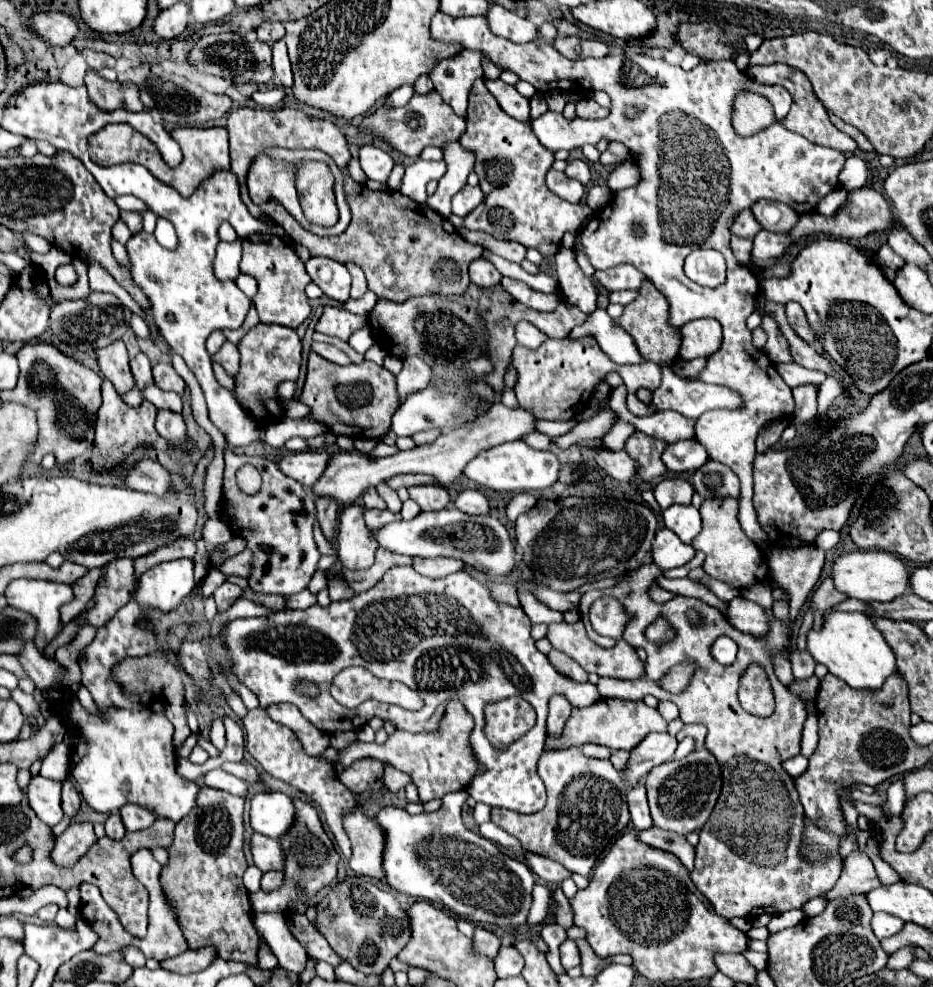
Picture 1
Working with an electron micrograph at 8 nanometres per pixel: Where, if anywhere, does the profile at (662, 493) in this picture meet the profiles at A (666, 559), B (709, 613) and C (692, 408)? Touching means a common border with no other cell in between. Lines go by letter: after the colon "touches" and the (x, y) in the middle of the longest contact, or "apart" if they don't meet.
A: apart
B: apart
C: apart

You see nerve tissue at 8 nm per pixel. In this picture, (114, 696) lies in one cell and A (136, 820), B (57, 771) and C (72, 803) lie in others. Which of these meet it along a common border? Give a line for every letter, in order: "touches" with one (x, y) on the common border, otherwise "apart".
A: touches (138, 806)
B: touches (70, 759)
C: touches (78, 791)

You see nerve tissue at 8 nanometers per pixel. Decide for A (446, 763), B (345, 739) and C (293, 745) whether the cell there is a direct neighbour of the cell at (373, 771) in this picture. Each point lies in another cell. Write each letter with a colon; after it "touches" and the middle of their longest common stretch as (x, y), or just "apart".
A: touches (365, 757)
B: apart
C: touches (345, 786)

